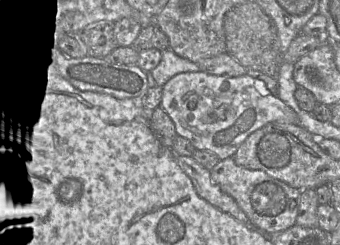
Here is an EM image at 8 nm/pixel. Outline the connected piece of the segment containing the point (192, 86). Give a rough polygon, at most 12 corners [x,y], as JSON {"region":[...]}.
{"region":[[202,71],[162,87],[178,136],[219,160],[268,123],[299,124],[256,79]]}

